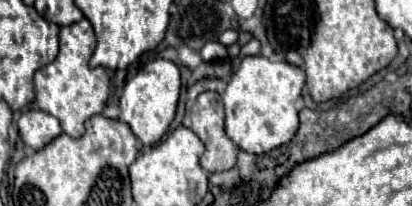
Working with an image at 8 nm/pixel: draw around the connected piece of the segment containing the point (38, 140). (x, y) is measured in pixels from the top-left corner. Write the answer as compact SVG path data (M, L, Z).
M30 109L22 113L22 117L18 119L18 131L24 145L38 151L44 145L48 145L48 141L58 137L62 133L62 127L58 119L52 117L50 113L40 111L40 109Z

